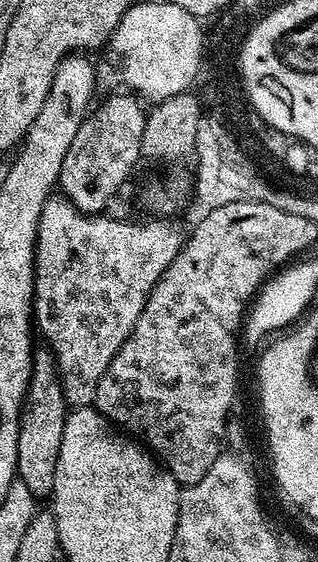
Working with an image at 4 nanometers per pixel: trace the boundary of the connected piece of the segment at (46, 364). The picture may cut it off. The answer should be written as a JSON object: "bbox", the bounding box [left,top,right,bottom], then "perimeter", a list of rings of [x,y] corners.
{"bbox":[16,348,67,499],"perimeter":[[[37,348],[33,352],[33,370],[29,373],[29,387],[25,390],[25,403],[21,405],[21,427],[17,437],[17,472],[16,477],[34,496],[34,499],[48,499],[53,493],[55,484],[55,464],[59,464],[59,444],[63,444],[63,424],[67,407],[61,378],[57,374],[57,364],[53,360],[53,352],[48,348]]]}

